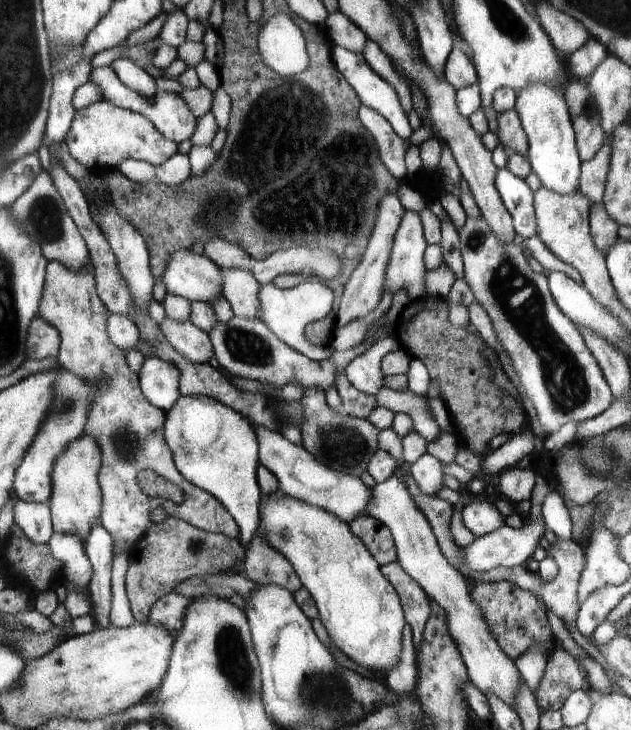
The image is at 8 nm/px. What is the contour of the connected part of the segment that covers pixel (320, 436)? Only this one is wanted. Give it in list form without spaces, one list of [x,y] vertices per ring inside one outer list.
[[[306,388],[300,406],[304,418],[299,428],[302,447],[324,466],[343,474],[361,477],[378,449],[377,439],[380,430],[368,419],[358,419],[331,409],[326,402],[325,393],[320,388]]]

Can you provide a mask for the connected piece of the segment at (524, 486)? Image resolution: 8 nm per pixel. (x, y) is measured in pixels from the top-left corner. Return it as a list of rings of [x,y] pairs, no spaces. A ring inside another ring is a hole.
[[[513,467],[501,474],[500,495],[513,503],[526,502],[535,486],[535,474],[531,469]]]

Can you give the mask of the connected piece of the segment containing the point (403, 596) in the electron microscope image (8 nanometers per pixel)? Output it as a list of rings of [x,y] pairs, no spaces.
[[[398,562],[380,566],[382,575],[396,590],[400,604],[405,608],[406,620],[412,630],[413,644],[418,651],[421,646],[424,628],[430,617],[428,596],[422,588],[402,569]]]

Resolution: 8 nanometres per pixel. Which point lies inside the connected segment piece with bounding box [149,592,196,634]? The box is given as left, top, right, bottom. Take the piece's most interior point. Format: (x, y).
(171, 611)

